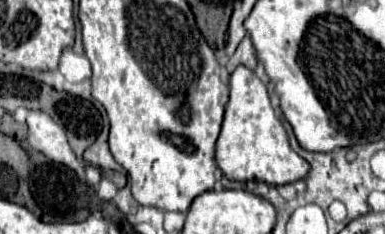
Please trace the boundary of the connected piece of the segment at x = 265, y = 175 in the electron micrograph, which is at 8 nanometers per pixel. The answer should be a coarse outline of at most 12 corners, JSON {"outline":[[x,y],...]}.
{"outline":[[229,80],[215,162],[229,180],[303,180],[267,86]]}

